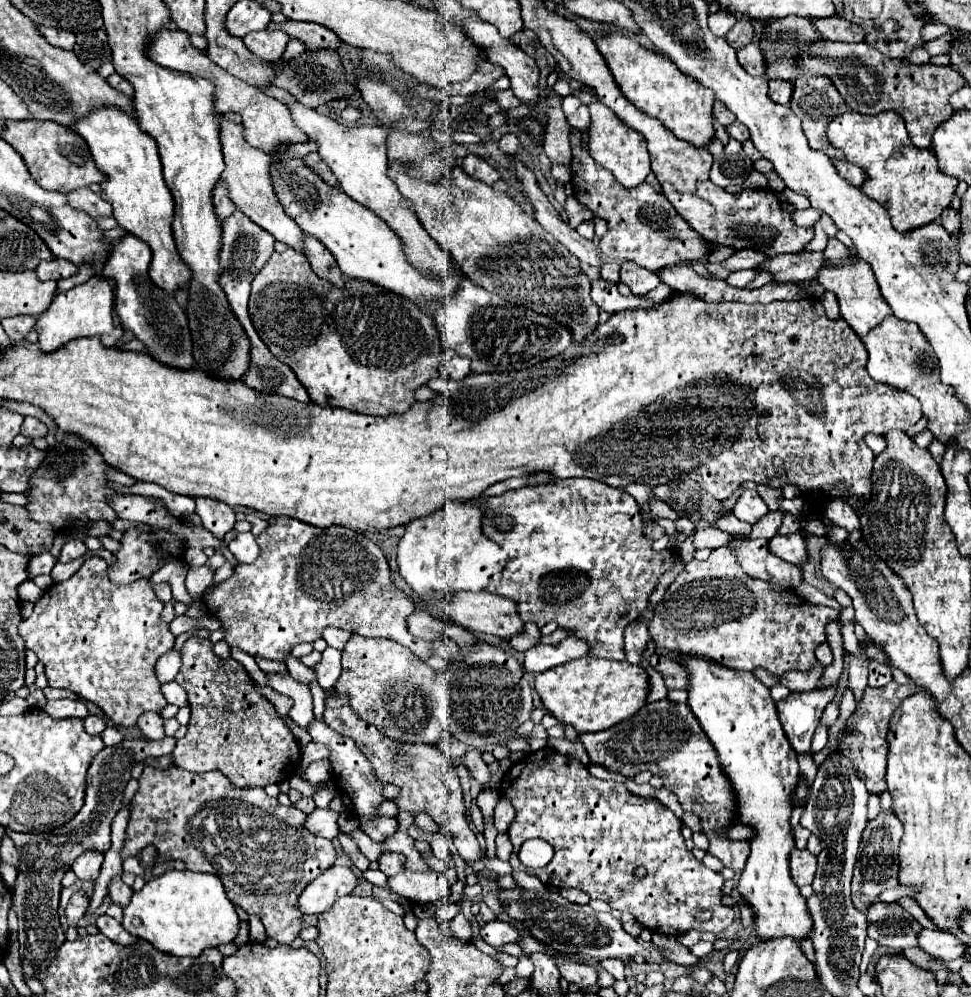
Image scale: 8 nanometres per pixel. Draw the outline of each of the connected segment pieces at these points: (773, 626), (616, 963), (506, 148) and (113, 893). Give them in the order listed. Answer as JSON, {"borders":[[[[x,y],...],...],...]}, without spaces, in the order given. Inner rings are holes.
{"borders":[[[[719,547],[707,561],[693,559],[685,565],[657,605],[649,633],[657,653],[667,657],[677,659],[681,653],[695,653],[713,657],[731,669],[753,671],[763,667],[781,675],[793,669],[807,671],[815,665],[815,647],[827,639],[825,625],[831,619],[839,619],[839,611],[811,605],[791,589],[747,577],[733,549]]],[[[607,959],[601,963],[615,979],[625,979],[625,963],[621,959]]],[[[505,133],[499,139],[499,149],[503,153],[517,153],[517,147],[519,147],[519,137],[515,133]]],[[[119,875],[111,879],[111,883],[109,883],[109,897],[111,897],[115,903],[119,903],[121,907],[125,907],[127,901],[131,899],[131,893],[133,893],[133,889],[127,887],[127,885],[121,881]]]]}

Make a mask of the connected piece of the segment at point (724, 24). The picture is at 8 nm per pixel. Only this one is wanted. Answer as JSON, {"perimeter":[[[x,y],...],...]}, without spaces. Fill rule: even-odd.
{"perimeter":[[[711,13],[709,15],[709,29],[711,33],[725,37],[725,33],[735,25],[737,17],[727,17],[727,13]]]}

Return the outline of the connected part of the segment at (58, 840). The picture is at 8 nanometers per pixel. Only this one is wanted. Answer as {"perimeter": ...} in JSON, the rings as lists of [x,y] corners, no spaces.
{"perimeter":[[[165,737],[161,741],[123,741],[115,747],[105,747],[89,767],[85,805],[75,815],[75,819],[71,819],[61,829],[47,833],[7,833],[21,857],[21,871],[13,887],[13,909],[19,917],[19,951],[23,977],[35,977],[37,973],[47,971],[51,961],[57,957],[59,947],[65,943],[65,933],[57,915],[63,873],[71,867],[83,849],[99,849],[105,853],[111,847],[111,821],[121,807],[121,797],[129,781],[131,767],[145,757],[169,755],[175,747],[175,741],[175,737]]]}

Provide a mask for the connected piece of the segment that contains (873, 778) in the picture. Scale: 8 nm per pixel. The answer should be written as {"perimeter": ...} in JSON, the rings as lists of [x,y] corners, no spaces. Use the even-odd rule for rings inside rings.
{"perimeter":[[[891,681],[887,687],[867,687],[863,693],[863,701],[859,703],[857,711],[849,717],[847,725],[853,727],[853,735],[851,737],[843,737],[843,741],[839,745],[847,745],[847,753],[851,753],[851,757],[855,757],[855,765],[859,765],[859,775],[863,777],[863,781],[867,783],[867,791],[869,793],[877,793],[881,795],[885,791],[885,767],[887,767],[887,721],[891,719],[891,713],[895,711],[895,707],[899,705],[899,701],[903,701],[903,697],[909,697],[909,693],[917,693],[919,687],[915,683],[907,683],[907,685],[899,685],[895,681]]]}

